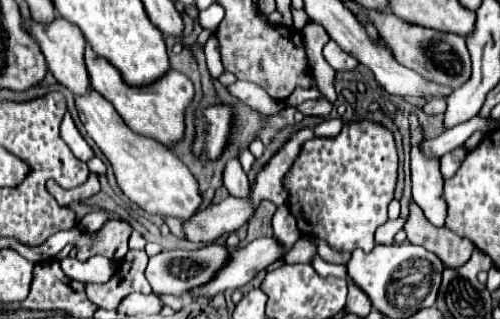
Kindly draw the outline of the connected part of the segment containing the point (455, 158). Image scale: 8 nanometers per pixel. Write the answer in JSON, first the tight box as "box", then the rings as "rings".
{"box":[441,145,467,179],"rings":[[[459,145],[459,149],[453,149],[453,153],[447,153],[447,155],[441,157],[441,173],[443,173],[445,179],[455,175],[455,171],[459,169],[461,161],[465,159],[465,155],[467,155],[465,145]]]}

